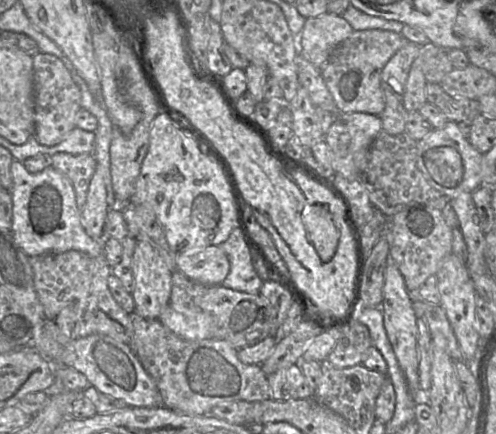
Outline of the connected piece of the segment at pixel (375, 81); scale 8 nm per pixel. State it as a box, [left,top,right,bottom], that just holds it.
[321,29,408,114]

